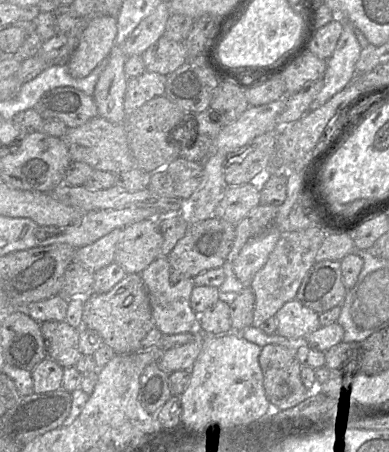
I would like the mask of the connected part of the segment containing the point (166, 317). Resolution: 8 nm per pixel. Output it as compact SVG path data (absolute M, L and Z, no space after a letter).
M157 257L140 277L146 288L154 321L154 326L163 335L182 334L198 331L198 316L191 306L190 297L195 287L193 278L182 278L177 283L170 281L171 266L167 257Z

